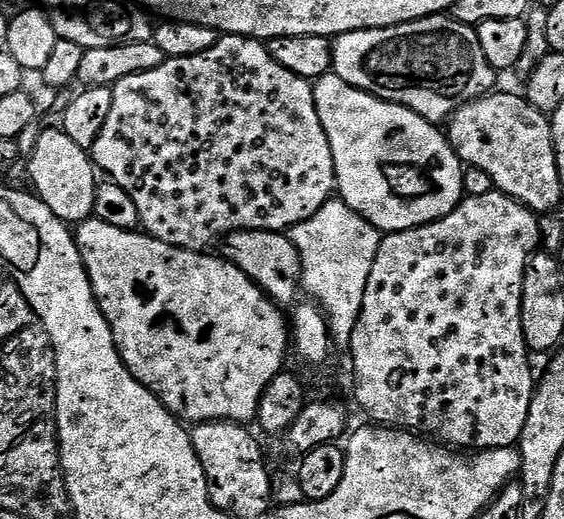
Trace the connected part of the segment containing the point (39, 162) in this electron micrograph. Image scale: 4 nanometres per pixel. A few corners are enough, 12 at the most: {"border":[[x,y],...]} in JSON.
{"border":[[64,129],[29,158],[32,189],[62,222],[93,217],[99,174]]}

